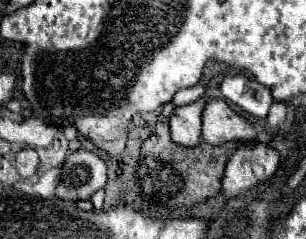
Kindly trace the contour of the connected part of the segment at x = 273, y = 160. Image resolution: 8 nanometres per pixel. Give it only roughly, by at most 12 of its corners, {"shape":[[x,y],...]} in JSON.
{"shape":[[242,144],[226,164],[226,198],[260,184],[254,164],[278,168],[268,144]]}

